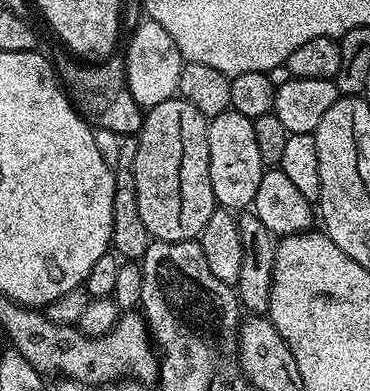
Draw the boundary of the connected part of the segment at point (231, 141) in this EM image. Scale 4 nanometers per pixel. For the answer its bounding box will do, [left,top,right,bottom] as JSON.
[208,111,266,210]

